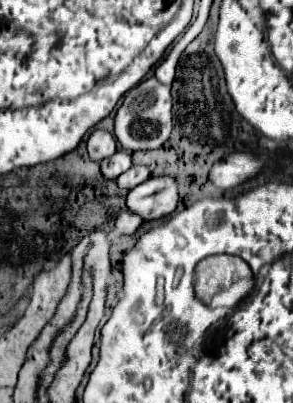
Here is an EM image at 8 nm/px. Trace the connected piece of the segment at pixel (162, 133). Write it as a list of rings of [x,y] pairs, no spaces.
[[[150,77],[124,95],[124,101],[114,119],[114,135],[124,149],[128,151],[158,149],[168,141],[170,131],[172,131],[172,95],[168,85],[158,83],[156,77]]]

